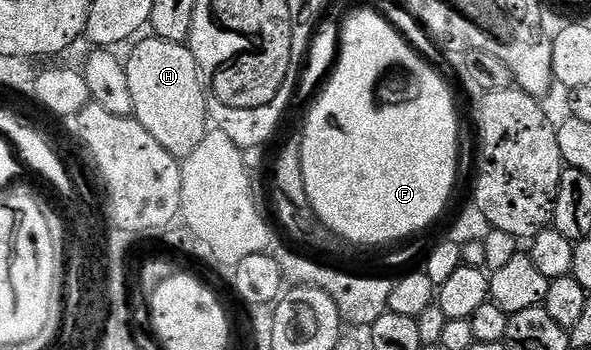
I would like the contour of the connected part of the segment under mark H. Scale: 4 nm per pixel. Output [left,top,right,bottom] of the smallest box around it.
[124,38,211,161]

